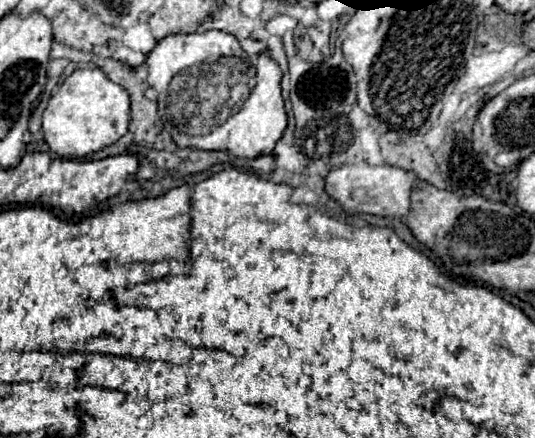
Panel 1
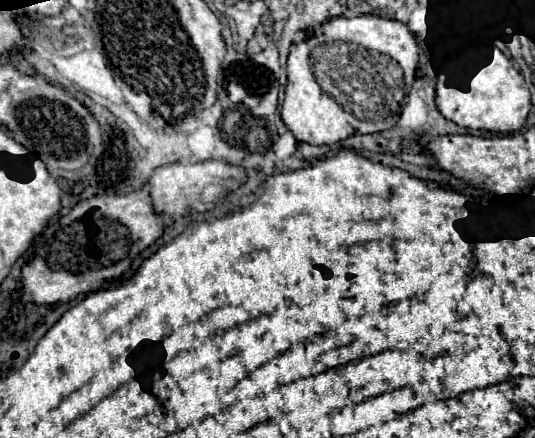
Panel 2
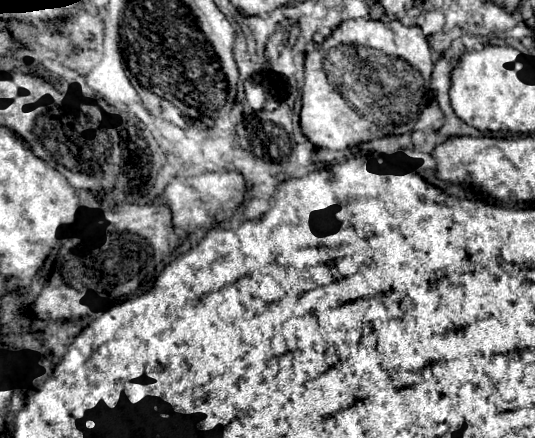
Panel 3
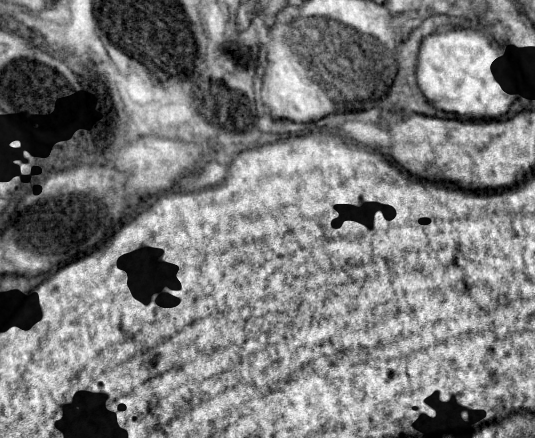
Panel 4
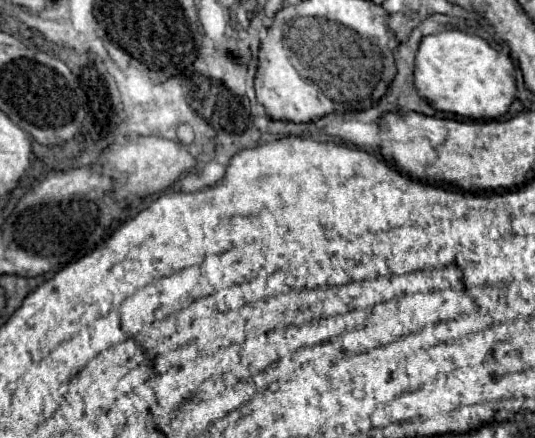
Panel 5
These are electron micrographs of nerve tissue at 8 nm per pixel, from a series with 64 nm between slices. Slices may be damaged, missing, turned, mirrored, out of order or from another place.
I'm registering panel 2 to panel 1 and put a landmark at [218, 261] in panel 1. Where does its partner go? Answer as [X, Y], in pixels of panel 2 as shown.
[366, 246]

